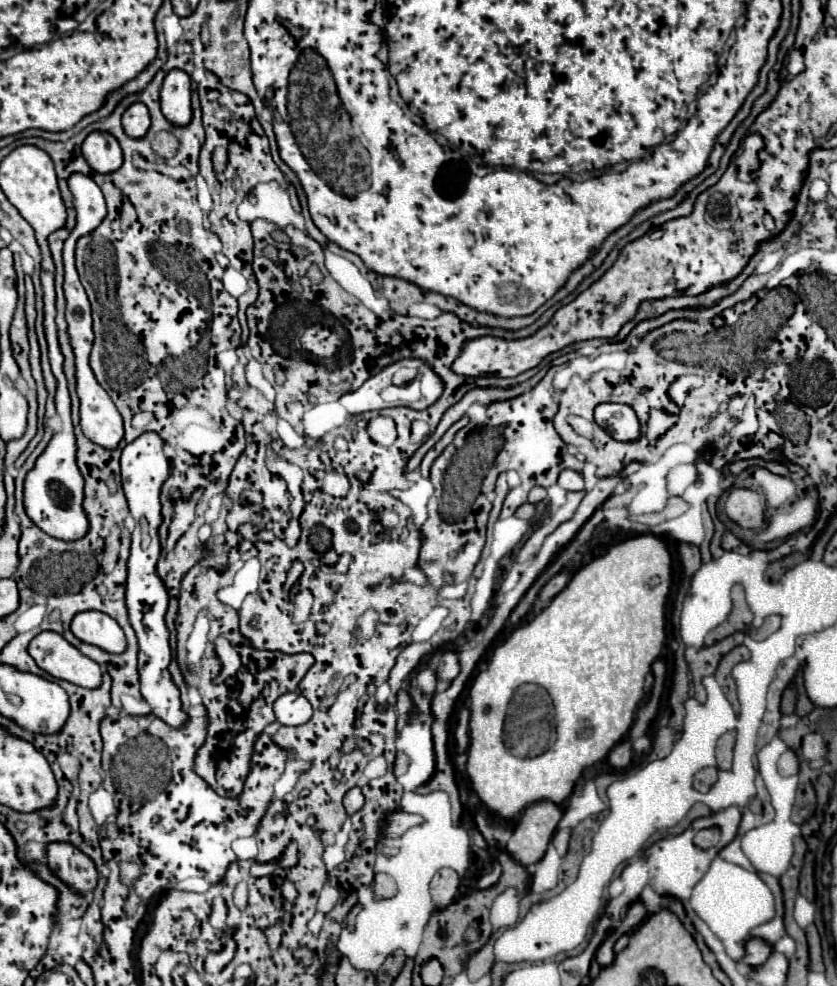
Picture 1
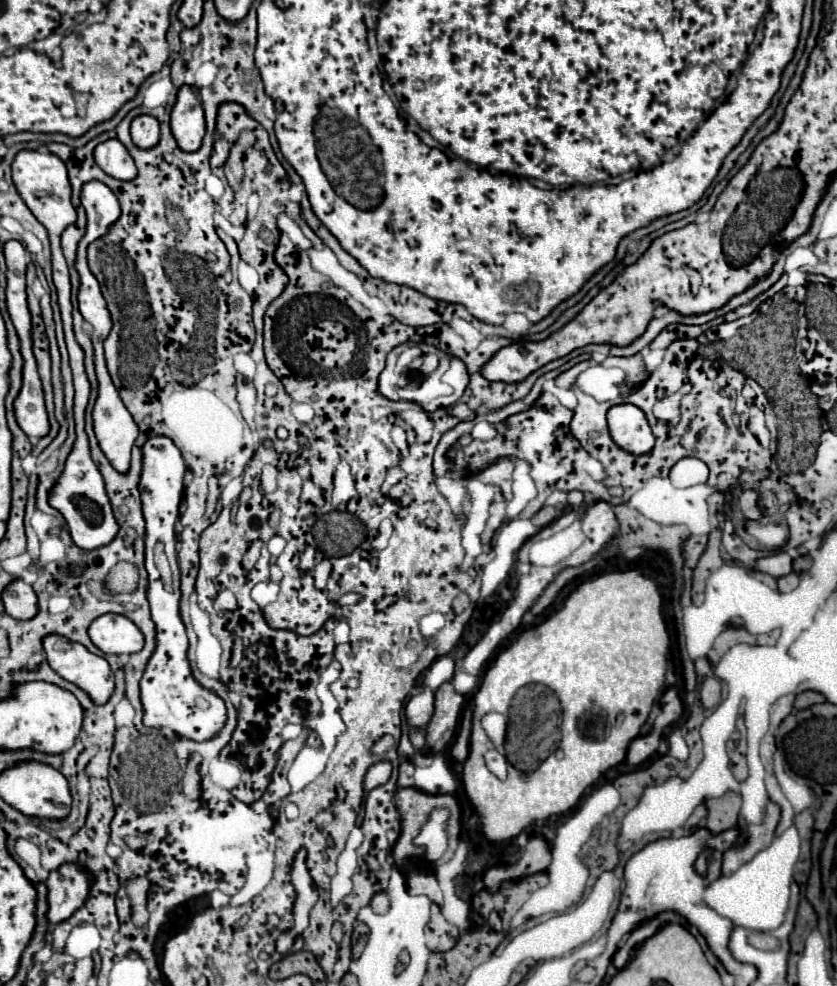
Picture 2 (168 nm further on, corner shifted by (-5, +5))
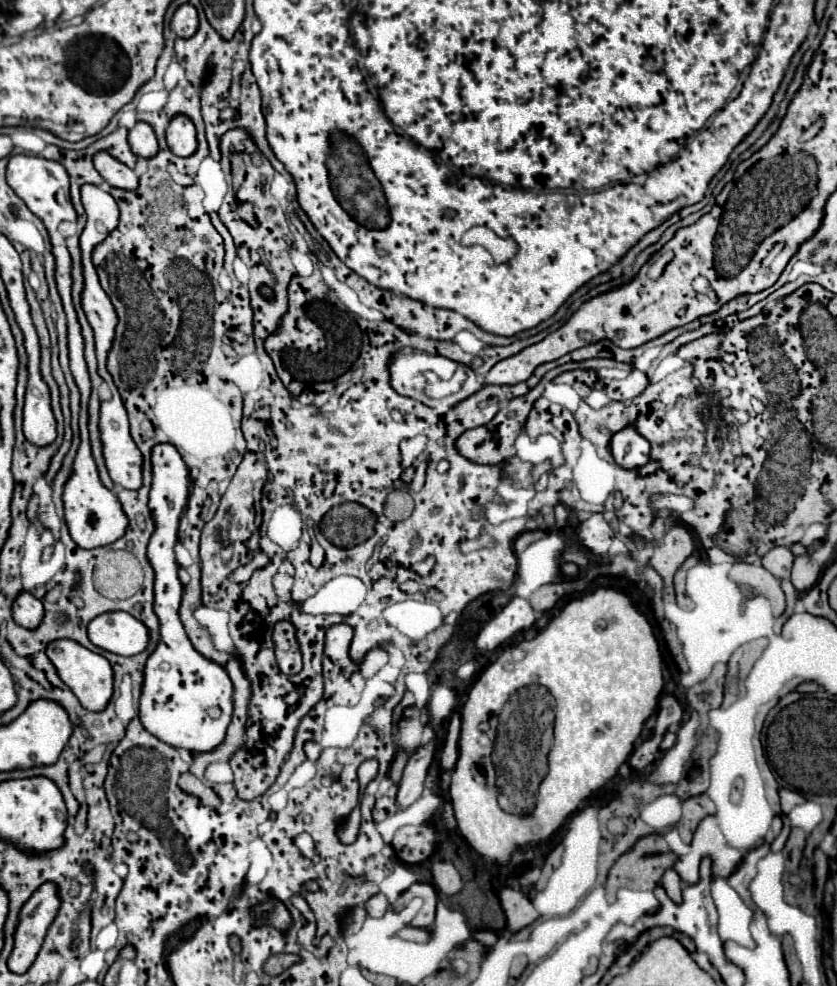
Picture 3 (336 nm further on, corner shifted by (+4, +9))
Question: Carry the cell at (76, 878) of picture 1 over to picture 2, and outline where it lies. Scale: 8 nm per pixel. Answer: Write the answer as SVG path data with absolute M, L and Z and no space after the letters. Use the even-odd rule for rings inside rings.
M66 863L64 867L58 867L50 873L48 881L48 923L56 925L66 921L76 909L84 905L84 899L90 891L90 879L86 871L80 871L80 867L72 867L72 863Z

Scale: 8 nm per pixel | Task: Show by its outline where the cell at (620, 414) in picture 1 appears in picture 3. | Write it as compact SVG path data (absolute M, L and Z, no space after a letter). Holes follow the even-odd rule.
M623 427L611 437L611 453L617 465L635 469L649 461L649 441L635 427Z

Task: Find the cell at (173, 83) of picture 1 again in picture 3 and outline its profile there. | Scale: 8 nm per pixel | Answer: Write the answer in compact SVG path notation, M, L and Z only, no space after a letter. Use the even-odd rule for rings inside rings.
M175 115L167 125L167 145L179 157L187 157L197 149L195 125L187 115Z

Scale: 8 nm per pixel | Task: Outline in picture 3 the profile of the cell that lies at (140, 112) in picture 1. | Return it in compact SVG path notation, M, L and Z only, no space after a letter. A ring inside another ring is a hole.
M137 121L129 129L129 145L137 157L143 157L143 159L153 157L157 153L157 139L155 139L153 127L149 123Z

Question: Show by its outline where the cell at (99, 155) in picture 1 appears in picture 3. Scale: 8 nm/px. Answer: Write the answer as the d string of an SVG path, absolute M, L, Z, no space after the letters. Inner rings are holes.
M107 151L95 153L93 163L95 163L95 169L101 173L101 177L111 187L119 187L119 189L127 189L127 191L137 189L137 175L133 173L133 169L129 169L125 163L119 163Z

